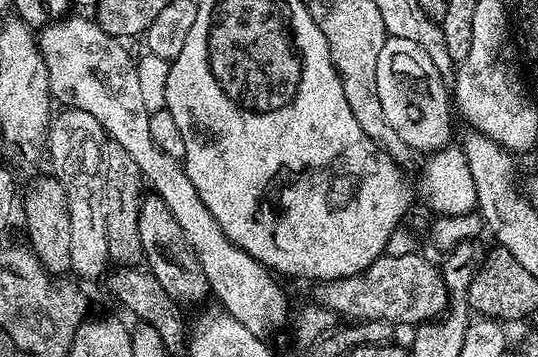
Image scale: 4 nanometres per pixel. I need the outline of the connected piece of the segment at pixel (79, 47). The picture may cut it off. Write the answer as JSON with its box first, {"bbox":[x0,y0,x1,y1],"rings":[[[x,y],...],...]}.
{"bbox":[38,16,289,337],"rings":[[[72,16],[45,25],[38,33],[40,54],[50,79],[53,102],[90,111],[90,115],[102,123],[105,134],[134,158],[151,192],[160,197],[162,203],[170,207],[174,219],[178,219],[182,235],[186,235],[198,263],[202,263],[202,269],[206,271],[211,296],[220,300],[217,301],[219,308],[238,319],[246,331],[254,331],[254,335],[259,337],[268,335],[271,329],[282,328],[287,321],[289,324],[288,297],[276,282],[279,280],[263,263],[232,244],[222,227],[218,227],[218,219],[214,219],[206,203],[202,203],[198,191],[194,191],[194,183],[190,183],[183,164],[166,155],[166,151],[154,143],[154,135],[150,135],[150,112],[141,96],[136,61],[124,46],[127,44],[121,38],[111,37],[102,31],[95,20]]]}

